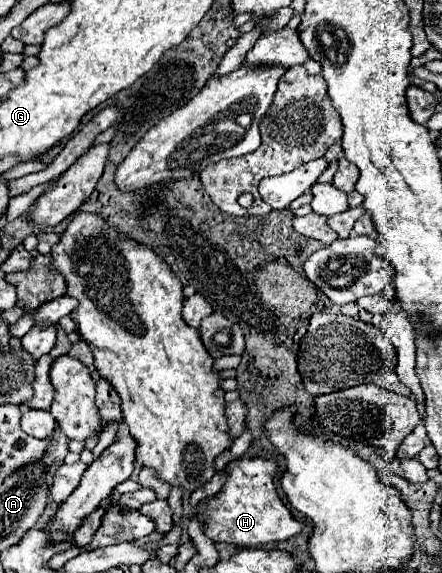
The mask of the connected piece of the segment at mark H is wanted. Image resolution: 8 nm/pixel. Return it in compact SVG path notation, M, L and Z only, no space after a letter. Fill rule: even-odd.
M239 459L231 463L229 477L219 491L217 499L209 503L207 519L205 519L205 535L217 543L231 543L237 547L261 547L275 541L287 541L303 531L303 523L297 521L287 505L277 495L273 477L277 471L277 463L271 459Z

